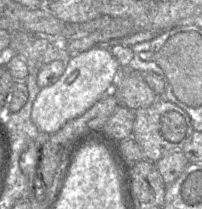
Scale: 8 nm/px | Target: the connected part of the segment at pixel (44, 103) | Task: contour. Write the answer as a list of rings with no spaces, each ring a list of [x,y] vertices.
[[[93,48],[70,56],[63,75],[54,84],[40,89],[32,106],[31,120],[43,135],[58,132],[68,121],[83,115],[109,93],[120,75],[120,64],[110,49]]]

